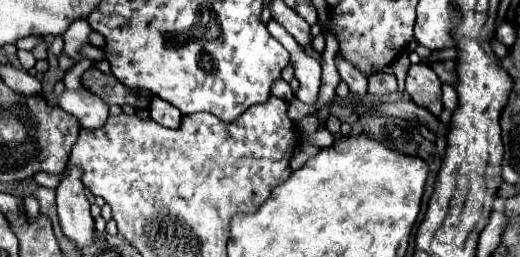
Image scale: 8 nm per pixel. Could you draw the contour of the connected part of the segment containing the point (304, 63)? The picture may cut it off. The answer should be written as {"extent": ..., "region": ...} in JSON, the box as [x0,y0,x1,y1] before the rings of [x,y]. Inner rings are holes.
{"extent":[266,19,320,104],"region":[[[274,19],[268,21],[266,29],[290,53],[290,63],[294,67],[294,77],[300,81],[300,89],[296,91],[296,97],[306,104],[314,104],[317,101],[320,88],[320,63],[316,59],[308,57],[302,51],[302,47],[294,41],[294,37],[290,33],[286,33],[284,27],[280,23],[276,23]]]}

